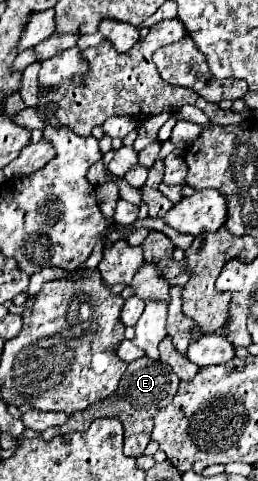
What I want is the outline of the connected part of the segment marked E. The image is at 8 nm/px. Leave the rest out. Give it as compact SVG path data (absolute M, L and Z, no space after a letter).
M139 358L129 362L127 372L123 374L119 388L115 390L115 394L111 394L111 398L99 400L95 404L91 404L87 410L81 412L73 412L69 414L67 422L61 426L51 427L42 432L42 437L49 442L55 436L65 436L65 434L73 434L73 432L85 432L89 428L89 424L95 418L119 418L124 429L124 445L123 452L127 456L141 456L143 450L149 442L149 434L153 430L153 414L157 414L157 410L161 410L163 406L167 406L179 386L179 378L177 374L165 366L163 362L149 362L149 358Z

